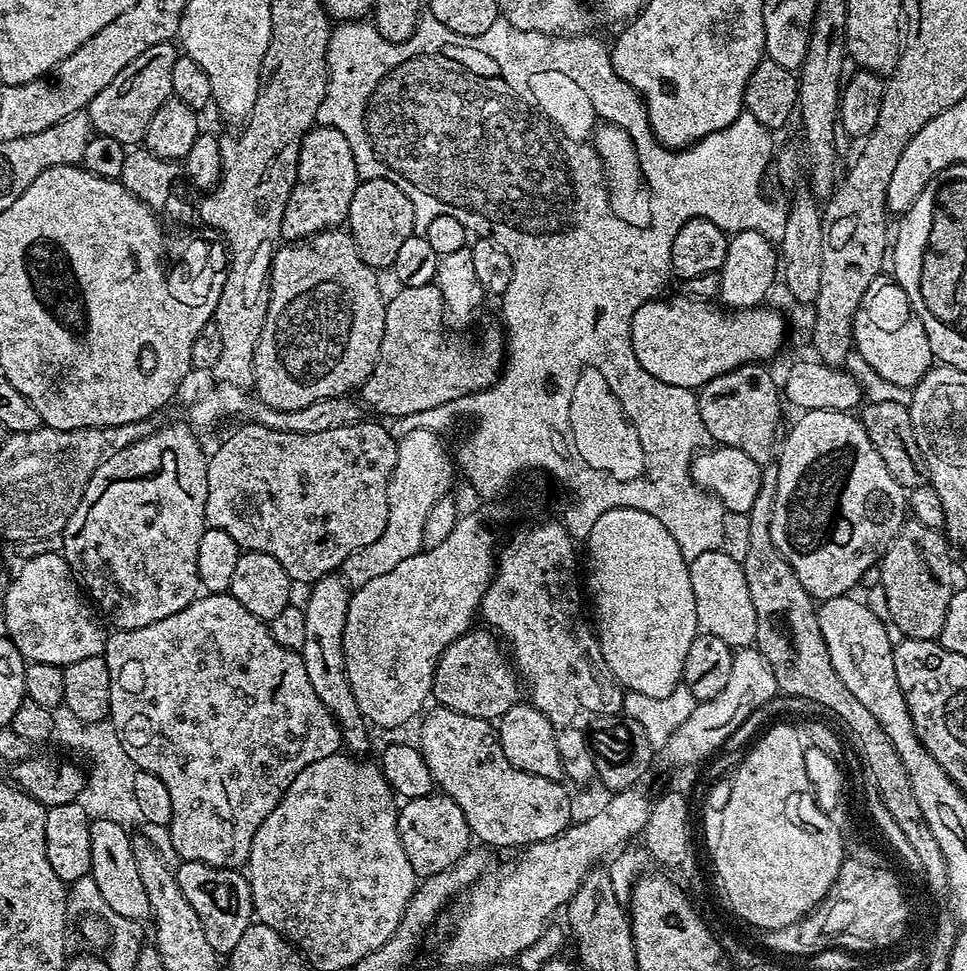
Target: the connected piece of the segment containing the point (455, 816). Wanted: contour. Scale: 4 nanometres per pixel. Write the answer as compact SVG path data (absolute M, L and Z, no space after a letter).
M433 794L404 800L399 805L396 817L402 850L406 850L406 858L410 858L410 866L414 866L417 877L442 874L447 868L454 867L473 847L474 837L471 826L466 822L466 814L462 814L458 802L449 796Z

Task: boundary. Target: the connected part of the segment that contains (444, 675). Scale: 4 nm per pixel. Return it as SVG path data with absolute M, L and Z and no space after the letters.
M484 626L478 628L459 636L440 655L434 670L431 699L439 707L458 710L458 714L496 722L510 706L521 703L522 680L497 633Z

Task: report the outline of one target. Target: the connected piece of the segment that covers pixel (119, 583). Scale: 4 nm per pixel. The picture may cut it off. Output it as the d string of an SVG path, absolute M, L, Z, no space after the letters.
M184 424L157 427L150 435L106 458L94 470L82 502L78 502L64 527L64 561L90 593L91 603L108 615L107 623L112 623L113 629L138 630L150 626L150 622L178 614L178 610L190 606L201 595L198 542L202 542L206 527L208 456L195 436L197 433Z

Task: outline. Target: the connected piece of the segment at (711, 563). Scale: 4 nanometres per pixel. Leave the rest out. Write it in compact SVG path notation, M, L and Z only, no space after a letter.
M716 549L706 551L689 561L688 569L694 591L697 627L701 631L714 634L734 650L753 645L757 634L757 619L743 565L735 562L724 551Z

